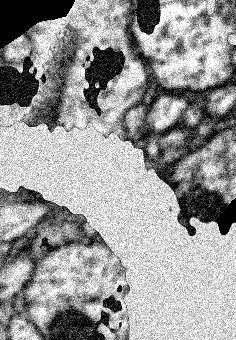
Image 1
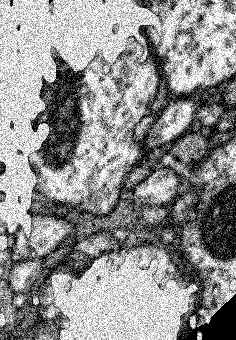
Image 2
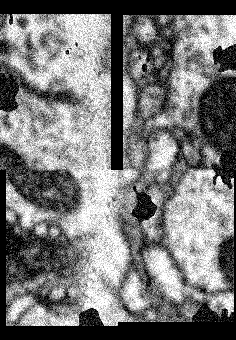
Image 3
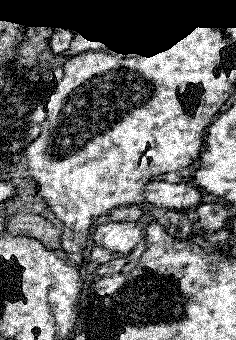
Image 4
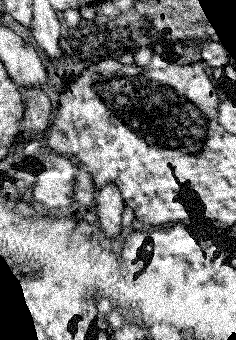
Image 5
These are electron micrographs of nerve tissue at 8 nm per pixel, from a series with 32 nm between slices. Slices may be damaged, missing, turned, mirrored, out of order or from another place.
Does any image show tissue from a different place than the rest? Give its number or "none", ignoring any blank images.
none

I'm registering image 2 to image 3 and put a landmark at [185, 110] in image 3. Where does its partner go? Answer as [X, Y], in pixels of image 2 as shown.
[209, 181]

